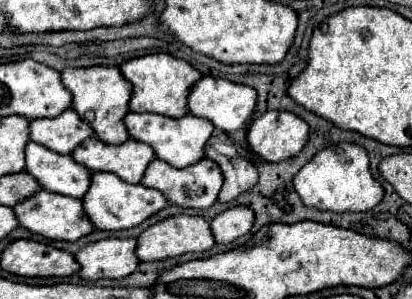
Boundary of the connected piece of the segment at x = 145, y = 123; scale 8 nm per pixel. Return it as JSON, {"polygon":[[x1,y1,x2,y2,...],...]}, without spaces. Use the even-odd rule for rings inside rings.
{"polygon":[[130,112,126,116,126,128,130,132,130,138,140,140,150,144,156,150,156,158,176,166,176,168,186,168,194,162,198,162,204,156,206,142,214,130,210,120,186,114,182,118,170,118,170,116,158,116,158,114,134,114]]}

